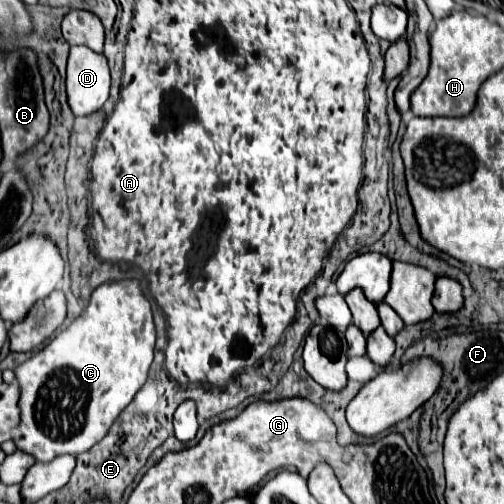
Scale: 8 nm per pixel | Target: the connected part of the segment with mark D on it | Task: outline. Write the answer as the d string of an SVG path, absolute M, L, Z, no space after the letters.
M71 47L67 63L67 97L69 97L69 107L73 109L75 115L89 115L99 111L109 97L109 83L111 83L109 67L103 55L93 53L87 47Z

